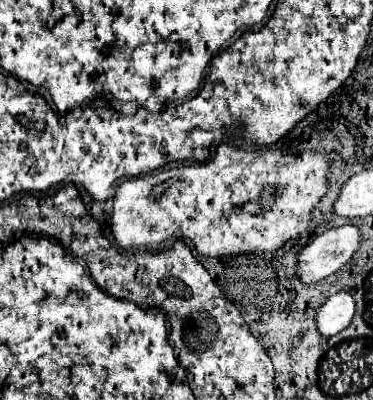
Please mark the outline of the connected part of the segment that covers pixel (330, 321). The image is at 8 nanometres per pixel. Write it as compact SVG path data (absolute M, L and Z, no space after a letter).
M348 292L332 294L316 312L316 328L322 336L330 338L344 330L354 316L356 304Z

